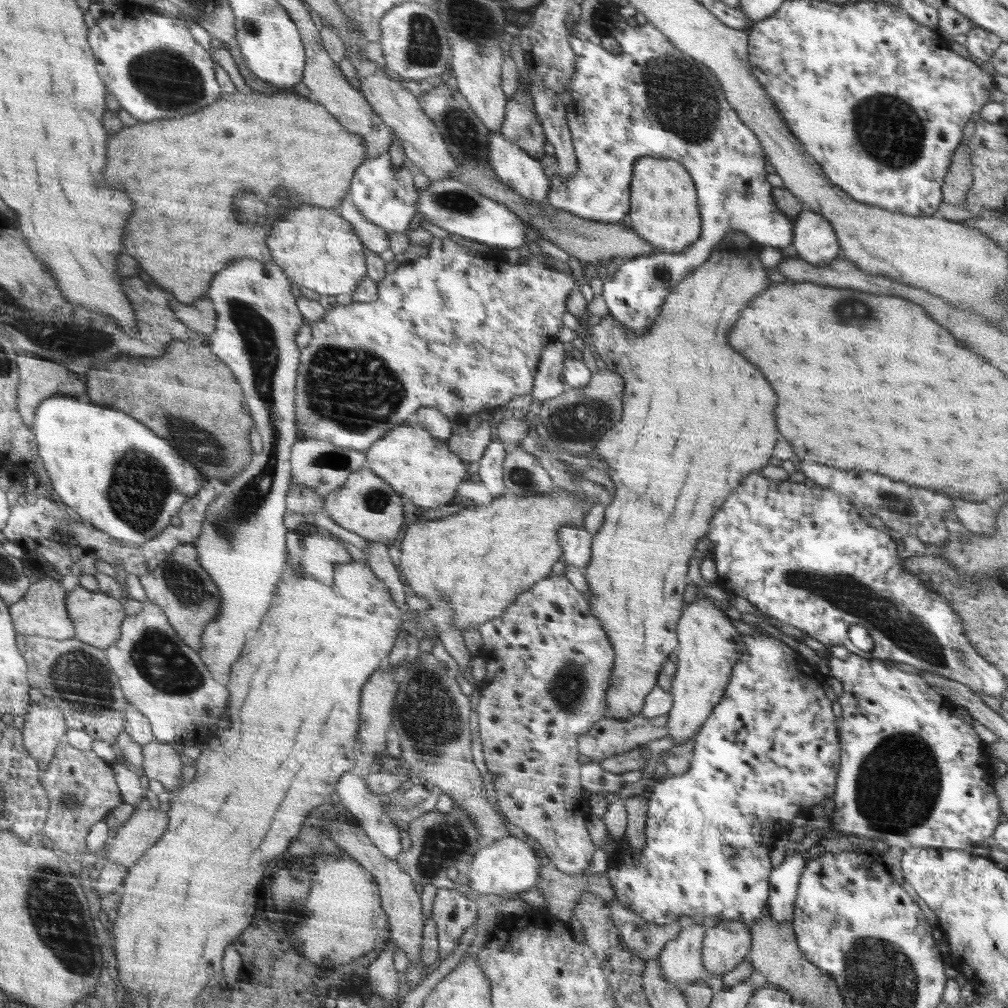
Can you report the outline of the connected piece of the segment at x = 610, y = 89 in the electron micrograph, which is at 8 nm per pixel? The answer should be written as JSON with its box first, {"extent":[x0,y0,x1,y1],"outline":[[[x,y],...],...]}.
{"extent":[546,2,796,336],"outline":[[[613,2],[600,3],[596,15],[593,16],[593,21],[596,22],[598,18],[604,15],[608,15],[610,20],[614,23],[614,28],[608,30],[610,38],[614,38],[621,47],[621,54],[612,54],[608,50],[604,50],[601,45],[590,44],[588,40],[584,38],[572,37],[572,50],[577,57],[577,70],[575,76],[570,78],[570,89],[572,96],[572,108],[571,114],[568,119],[568,126],[571,132],[573,146],[575,147],[575,153],[577,158],[577,170],[569,176],[569,178],[559,178],[556,174],[553,176],[554,184],[553,188],[550,189],[549,196],[546,197],[554,208],[560,208],[579,216],[580,218],[590,219],[601,223],[619,223],[621,219],[629,214],[630,201],[632,195],[630,189],[632,188],[633,182],[633,169],[638,160],[642,157],[652,158],[668,158],[675,160],[686,168],[686,171],[693,176],[693,181],[696,183],[698,189],[698,198],[700,199],[700,211],[701,218],[704,224],[701,226],[701,237],[694,242],[693,246],[689,249],[682,250],[681,253],[662,253],[654,252],[650,255],[642,255],[634,257],[633,259],[625,259],[624,264],[620,265],[620,268],[610,278],[608,282],[604,282],[602,291],[602,298],[607,305],[608,315],[612,318],[616,318],[618,322],[622,322],[622,326],[626,326],[626,330],[630,330],[632,334],[638,334],[638,336],[644,336],[648,334],[652,322],[658,318],[661,314],[661,306],[666,300],[666,296],[673,292],[679,282],[686,280],[686,277],[690,274],[697,272],[698,268],[701,268],[702,264],[705,264],[709,260],[710,253],[713,252],[714,248],[718,244],[721,244],[722,240],[730,233],[734,231],[740,231],[740,233],[746,233],[748,238],[752,239],[759,246],[772,246],[772,248],[786,248],[793,242],[793,238],[796,236],[794,232],[794,220],[789,215],[782,213],[781,209],[777,206],[776,199],[773,197],[772,187],[766,179],[766,167],[764,169],[765,161],[768,159],[765,148],[761,144],[761,140],[754,134],[753,129],[746,126],[745,122],[740,118],[736,111],[729,106],[728,100],[724,96],[724,92],[721,90],[721,83],[718,82],[718,78],[709,70],[708,67],[703,66],[701,63],[694,61],[689,55],[683,54],[680,50],[677,50],[672,43],[666,39],[666,35],[661,34],[657,30],[657,27],[650,22],[645,24],[639,23],[637,26],[630,26],[626,23],[626,20],[621,16],[618,6]]]}

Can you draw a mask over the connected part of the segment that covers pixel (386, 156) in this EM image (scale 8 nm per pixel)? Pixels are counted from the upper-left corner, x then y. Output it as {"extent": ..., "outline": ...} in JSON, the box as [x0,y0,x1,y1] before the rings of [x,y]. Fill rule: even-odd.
{"extent":[349,152,421,233],"outline":[[[388,152],[365,159],[354,173],[349,189],[358,214],[368,222],[384,228],[387,233],[406,230],[420,204],[421,191],[414,185],[414,176],[406,166],[399,170],[393,167],[393,159]]]}

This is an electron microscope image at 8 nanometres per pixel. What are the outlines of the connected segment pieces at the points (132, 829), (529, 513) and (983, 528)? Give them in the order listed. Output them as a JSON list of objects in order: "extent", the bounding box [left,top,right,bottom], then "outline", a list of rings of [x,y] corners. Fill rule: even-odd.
[{"extent":[106,807,171,869],"outline":[[[139,807],[136,814],[118,830],[112,843],[106,847],[106,864],[116,862],[131,869],[158,844],[170,827],[171,816],[164,807]]]},{"extent":[399,488,598,631],"outline":[[[556,488],[554,493],[534,496],[500,495],[492,499],[490,505],[466,504],[460,512],[442,518],[410,524],[399,557],[400,569],[415,593],[430,603],[430,608],[438,605],[441,596],[450,597],[454,609],[454,625],[464,631],[479,627],[486,621],[502,615],[506,608],[526,590],[532,589],[540,581],[551,575],[551,568],[564,557],[560,544],[560,531],[564,526],[582,527],[586,514],[598,498],[584,495],[584,501],[566,489]]]},{"extent":[953,498,996,533],"outline":[[[961,498],[953,499],[953,512],[960,523],[973,533],[994,533],[996,529],[996,513],[986,501],[968,501]]]}]

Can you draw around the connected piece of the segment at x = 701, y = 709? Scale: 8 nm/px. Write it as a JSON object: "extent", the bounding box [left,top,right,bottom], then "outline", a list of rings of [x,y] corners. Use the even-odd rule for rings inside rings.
{"extent":[668,598,744,746],"outline":[[[700,598],[692,601],[682,613],[681,622],[678,625],[678,638],[681,645],[678,646],[678,664],[676,664],[676,674],[672,679],[672,688],[669,690],[672,695],[673,705],[668,711],[668,737],[672,738],[673,746],[680,746],[688,742],[696,732],[701,729],[705,721],[712,716],[713,709],[720,704],[725,696],[725,690],[732,680],[733,669],[740,661],[741,654],[744,653],[744,642],[742,636],[734,630],[730,620],[714,608],[712,600]]]}

